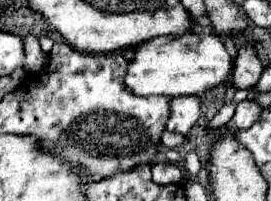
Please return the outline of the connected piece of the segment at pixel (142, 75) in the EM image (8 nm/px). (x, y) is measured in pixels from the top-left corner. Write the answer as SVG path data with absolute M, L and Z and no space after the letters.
M184 34L180 38L158 36L134 48L134 56L126 68L124 82L136 96L202 96L206 90L218 86L232 70L232 56L224 42L212 34Z

